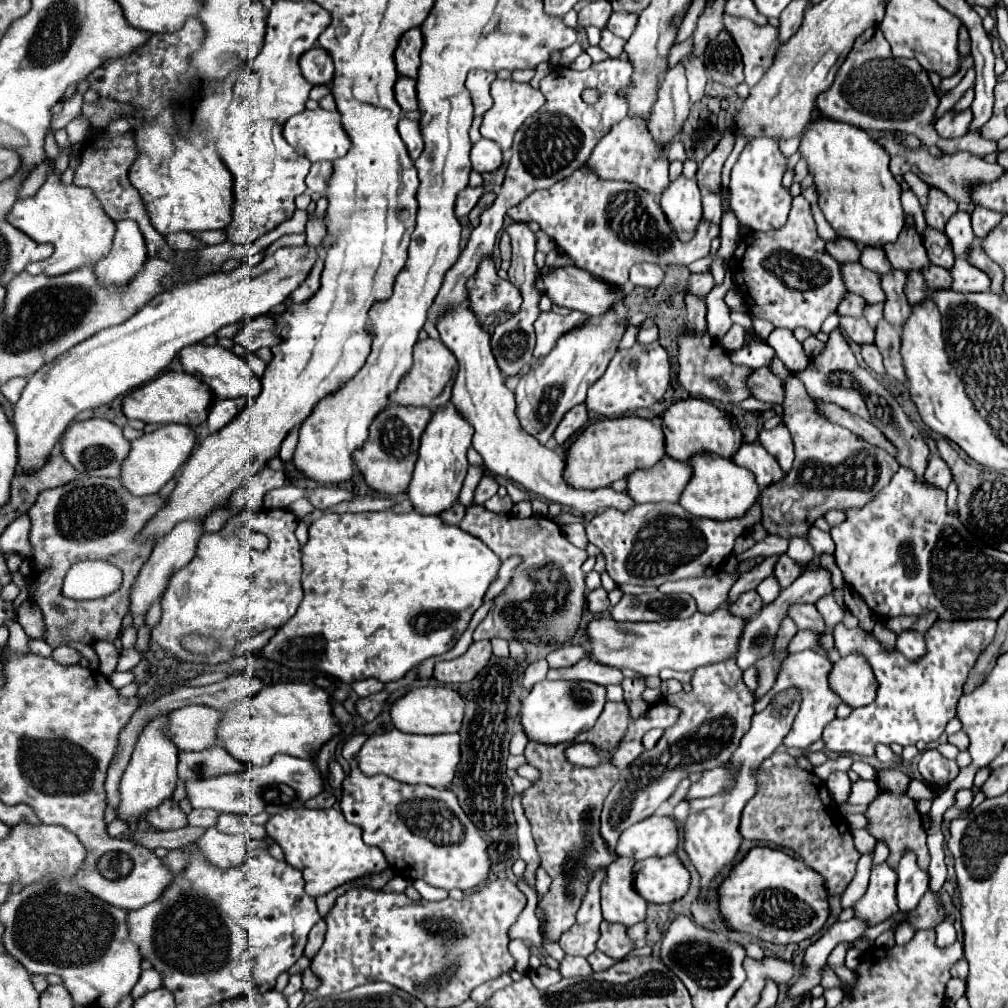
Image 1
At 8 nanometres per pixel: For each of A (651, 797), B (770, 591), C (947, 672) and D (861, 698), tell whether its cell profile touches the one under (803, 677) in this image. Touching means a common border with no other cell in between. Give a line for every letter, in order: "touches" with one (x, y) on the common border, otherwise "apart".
A: touches (753, 706)
B: apart
C: touches (826, 726)
D: touches (831, 687)

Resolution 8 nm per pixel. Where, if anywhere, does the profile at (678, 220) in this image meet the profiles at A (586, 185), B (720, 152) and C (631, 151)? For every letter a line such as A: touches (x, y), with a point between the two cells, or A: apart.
A: touches (673, 227)
B: touches (697, 184)
C: touches (663, 189)

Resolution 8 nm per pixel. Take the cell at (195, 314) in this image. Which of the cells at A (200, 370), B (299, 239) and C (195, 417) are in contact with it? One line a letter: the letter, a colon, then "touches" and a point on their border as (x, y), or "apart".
A: touches (188, 345)
B: touches (284, 247)
C: touches (145, 383)

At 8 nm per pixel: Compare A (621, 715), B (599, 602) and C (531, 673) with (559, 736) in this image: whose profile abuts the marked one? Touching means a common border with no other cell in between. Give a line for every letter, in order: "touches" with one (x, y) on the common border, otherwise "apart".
A: touches (593, 725)
B: apart
C: touches (536, 683)

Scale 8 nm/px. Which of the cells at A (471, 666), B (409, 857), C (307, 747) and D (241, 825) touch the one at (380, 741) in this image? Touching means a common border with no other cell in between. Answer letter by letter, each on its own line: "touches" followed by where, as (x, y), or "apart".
A: apart
B: touches (391, 777)
C: apart
D: apart

